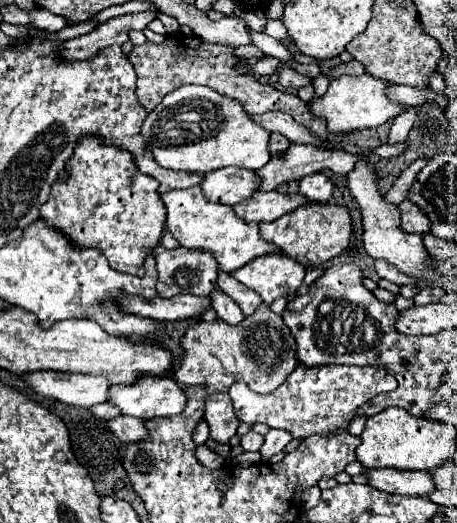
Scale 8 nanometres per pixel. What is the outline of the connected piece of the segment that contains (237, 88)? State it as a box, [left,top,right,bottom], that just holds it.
[129,34,327,140]

